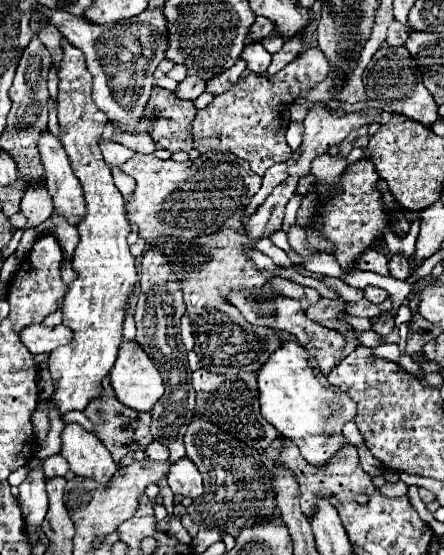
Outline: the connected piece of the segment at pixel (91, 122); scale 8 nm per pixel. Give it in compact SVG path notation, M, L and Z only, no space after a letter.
M65 38L61 40L61 46L65 54L59 70L57 96L61 144L69 156L75 176L83 186L87 202L87 216L77 226L81 242L73 254L73 268L79 276L69 284L69 292L63 304L63 324L71 328L75 336L69 344L53 350L47 360L55 384L51 402L55 404L59 416L65 416L71 410L83 412L91 400L101 396L101 380L113 368L119 344L123 342L123 304L127 302L137 282L137 268L127 244L131 228L123 210L125 200L113 184L111 170L105 164L97 142L107 124L107 116L91 100L93 78L85 68L81 50L73 48Z

